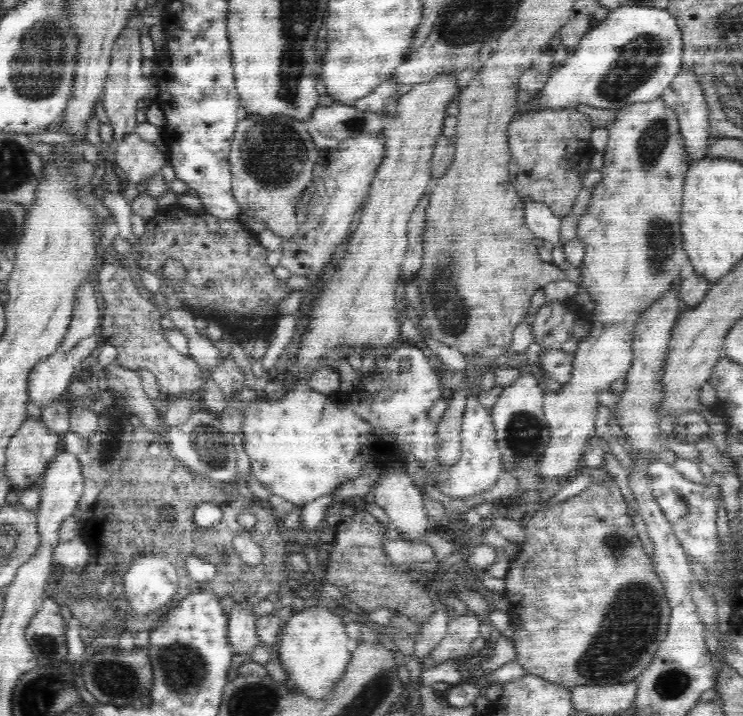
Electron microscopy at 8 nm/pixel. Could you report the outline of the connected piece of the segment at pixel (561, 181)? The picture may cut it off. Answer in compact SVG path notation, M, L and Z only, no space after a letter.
M575 108L534 110L526 114L518 111L507 127L511 185L523 202L541 202L562 220L583 188L584 174L591 169L590 162L596 150L590 144L590 134L595 127Z

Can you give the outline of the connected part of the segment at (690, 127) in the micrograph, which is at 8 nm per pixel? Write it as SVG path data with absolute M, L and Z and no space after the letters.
M683 66L661 98L677 114L691 164L704 160L710 146L708 145L708 138L710 137L709 108L707 107L705 92L702 91L702 86L698 83L698 76L693 73L693 70L689 70L689 66L687 69Z

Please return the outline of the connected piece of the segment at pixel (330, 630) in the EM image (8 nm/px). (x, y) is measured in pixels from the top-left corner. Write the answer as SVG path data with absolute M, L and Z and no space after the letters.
M310 602L302 611L294 612L288 622L282 625L279 635L279 643L275 647L275 654L280 659L280 664L289 676L289 682L297 686L297 690L303 692L312 700L326 700L330 692L334 690L336 682L346 672L350 658L352 658L352 641L346 634L345 624L341 621L342 616L332 613L328 607Z

